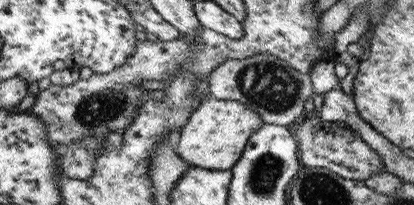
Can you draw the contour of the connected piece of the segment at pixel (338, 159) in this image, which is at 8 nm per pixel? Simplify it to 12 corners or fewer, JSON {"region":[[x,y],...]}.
{"region":[[308,115],[290,132],[297,158],[364,181],[383,160],[343,122]]}

